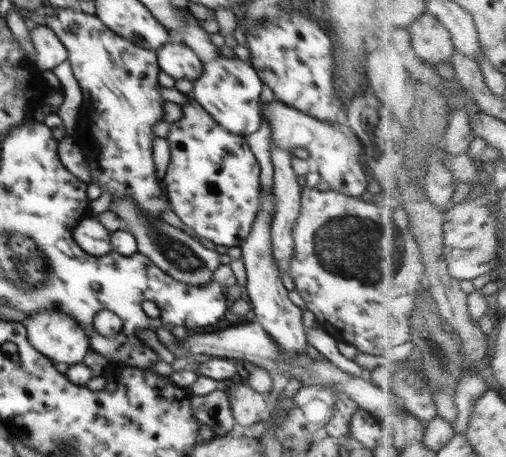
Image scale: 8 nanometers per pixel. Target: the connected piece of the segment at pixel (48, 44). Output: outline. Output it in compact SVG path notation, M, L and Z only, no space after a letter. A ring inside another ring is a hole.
M38 24L35 30L29 30L32 43L36 47L35 64L42 71L53 69L68 58L64 43L46 25Z

